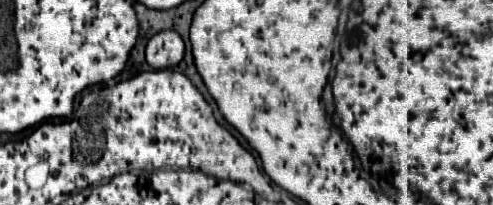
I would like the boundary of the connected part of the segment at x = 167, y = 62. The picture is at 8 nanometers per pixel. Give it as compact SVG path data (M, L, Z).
M161 30L147 42L145 48L147 62L155 70L177 66L183 58L183 52L185 52L185 44L179 38L179 34L175 34L175 30Z

